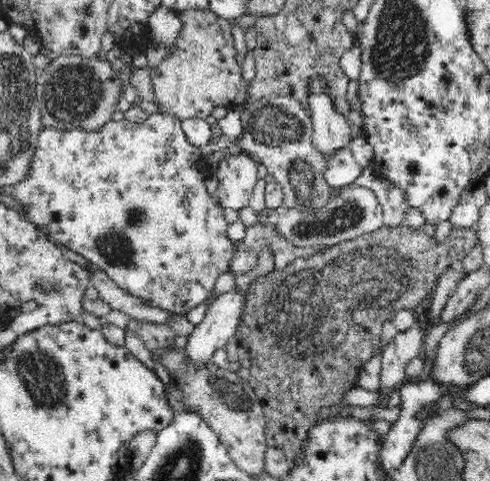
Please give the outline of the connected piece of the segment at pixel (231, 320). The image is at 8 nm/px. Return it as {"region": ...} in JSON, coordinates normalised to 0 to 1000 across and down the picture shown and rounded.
{"region":[[[478,599],[439,620],[416,661],[384,699],[378,732],[384,732],[388,757],[424,757],[437,732],[482,694],[502,609],[502,603]]]}

